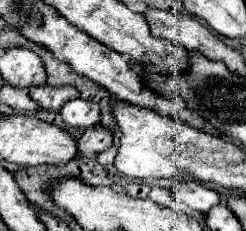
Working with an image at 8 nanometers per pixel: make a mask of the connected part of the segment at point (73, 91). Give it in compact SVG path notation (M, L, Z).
M64 84L64 86L32 86L30 88L32 100L38 100L38 104L46 110L60 110L66 100L74 100L80 96L76 86Z

